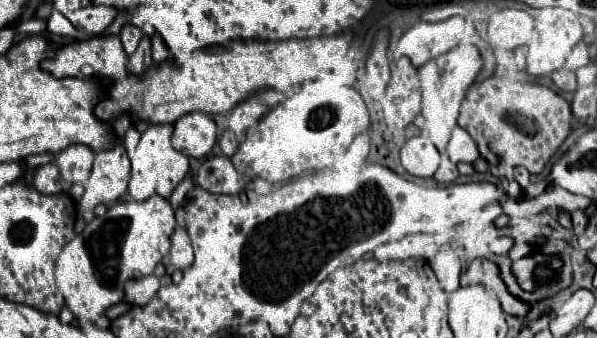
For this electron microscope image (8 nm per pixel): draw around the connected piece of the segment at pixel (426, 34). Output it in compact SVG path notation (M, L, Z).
M449 17L439 23L417 21L405 31L393 49L393 59L407 55L415 67L421 67L429 59L451 51L459 45L459 35L463 31L463 17Z

